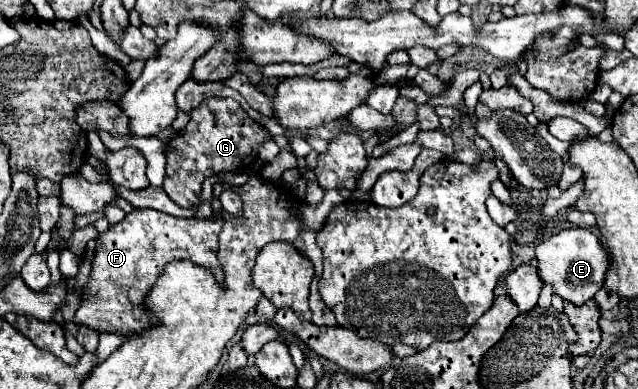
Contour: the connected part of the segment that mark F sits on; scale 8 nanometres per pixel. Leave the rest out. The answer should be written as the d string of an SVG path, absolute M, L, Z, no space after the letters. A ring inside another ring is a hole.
M132 210L126 218L108 232L100 234L96 244L96 258L92 264L90 280L84 290L84 300L76 310L74 322L86 324L96 332L132 334L160 324L160 320L146 308L146 296L164 272L164 264L174 260L190 260L208 268L220 286L224 274L216 260L218 234L224 226L222 218L174 218L158 210Z

